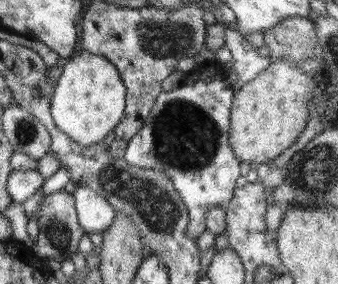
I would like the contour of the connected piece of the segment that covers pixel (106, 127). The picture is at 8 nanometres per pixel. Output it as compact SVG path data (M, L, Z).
M78 49L71 57L62 62L63 71L54 87L51 98L50 112L55 125L79 145L90 146L101 142L123 117L126 106L126 87L121 79L119 70L102 56L94 55Z

